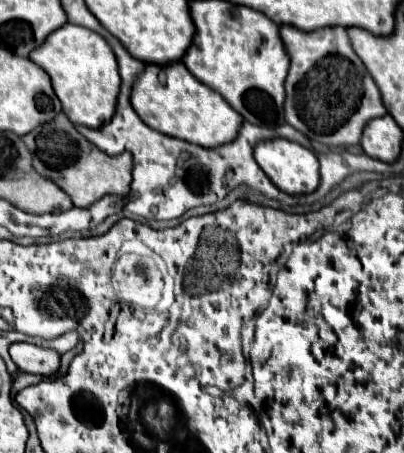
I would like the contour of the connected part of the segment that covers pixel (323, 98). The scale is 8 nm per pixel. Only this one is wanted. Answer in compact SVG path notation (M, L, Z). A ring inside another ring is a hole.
M285 25L279 27L279 35L291 63L285 79L285 121L325 145L339 147L359 143L365 123L383 117L387 109L375 81L351 49L345 29L325 27L307 33L293 25Z

